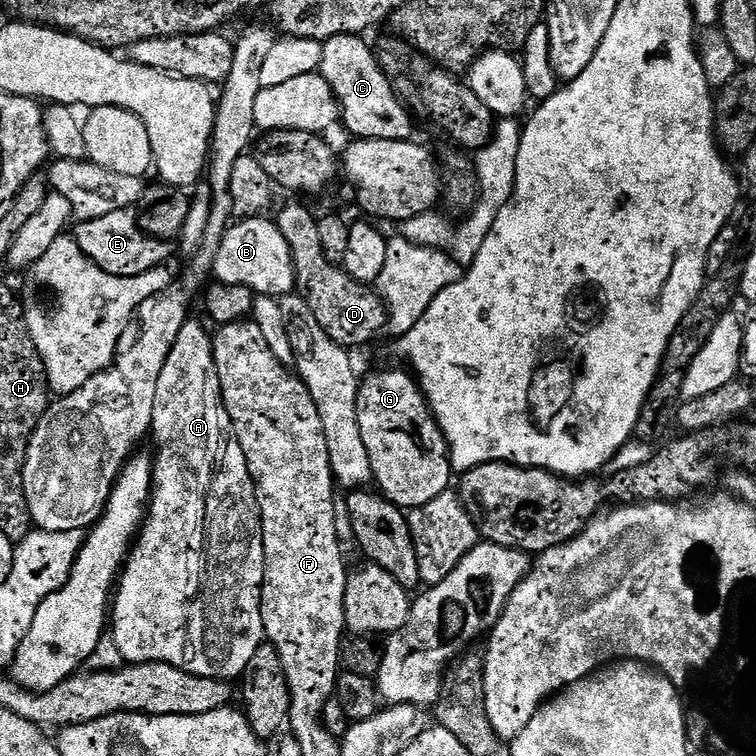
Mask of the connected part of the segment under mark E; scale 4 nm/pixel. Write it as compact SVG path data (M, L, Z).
M132 208L115 210L112 214L105 214L92 221L82 221L77 223L75 228L74 235L82 254L86 254L86 258L106 270L106 274L137 276L149 272L151 268L167 265L172 256L173 245L167 240L146 235L140 229L136 212Z

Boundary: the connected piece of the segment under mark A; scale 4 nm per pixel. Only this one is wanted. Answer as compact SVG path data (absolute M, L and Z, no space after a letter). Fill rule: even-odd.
M189 318L182 326L182 330L178 333L178 339L174 341L174 350L170 350L170 354L166 358L166 366L162 366L162 374L158 377L158 390L154 393L154 418L152 419L151 439L156 439L157 452L154 452L154 463L152 465L152 495L146 505L146 515L144 523L138 533L138 539L133 543L132 550L128 554L128 559L118 577L118 587L114 592L114 599L110 604L110 639L115 642L120 651L121 661L128 664L149 664L150 662L162 662L170 666L178 666L182 670L186 670L190 674L198 674L202 678L214 678L215 680L233 681L236 678L243 677L244 672L250 663L250 658L254 657L254 652L258 650L260 644L265 643L266 637L264 627L262 626L262 610L260 609L260 595L262 594L262 586L264 585L264 543L262 542L262 518L260 517L260 507L258 506L258 498L256 497L256 483L252 481L252 475L248 469L246 462L246 454L242 454L242 446L236 437L236 431L232 428L232 419L224 405L222 398L222 390L218 382L218 370L214 366L214 354L212 353L212 336L207 332L195 318Z

